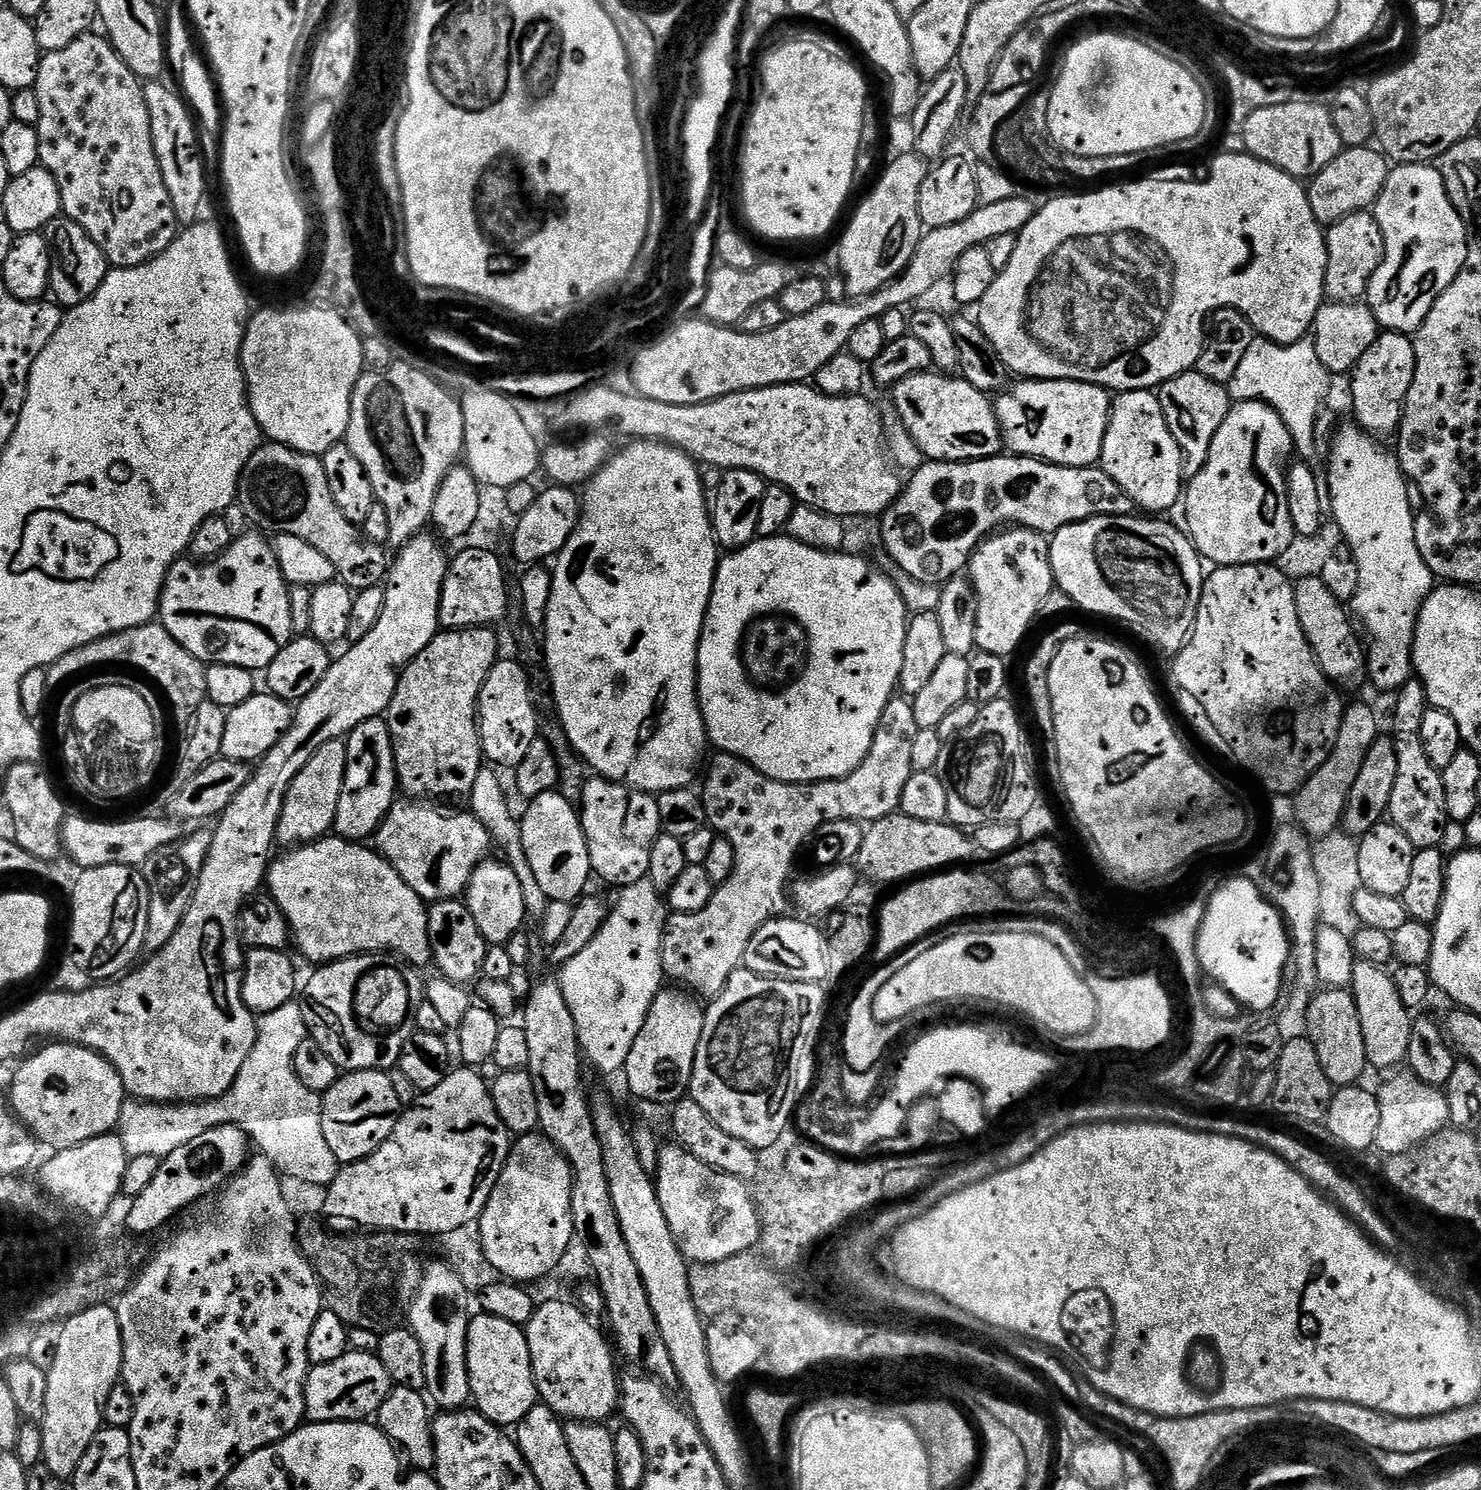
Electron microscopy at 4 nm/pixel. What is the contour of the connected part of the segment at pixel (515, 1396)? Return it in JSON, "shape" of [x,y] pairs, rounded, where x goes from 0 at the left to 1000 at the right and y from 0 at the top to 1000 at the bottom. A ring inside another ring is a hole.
{"shape":[[[319,883],[316,887],[316,924],[318,939],[320,940],[321,947],[326,949],[332,956],[348,957],[363,942],[357,895],[352,889],[342,887],[342,885],[323,883]]]}

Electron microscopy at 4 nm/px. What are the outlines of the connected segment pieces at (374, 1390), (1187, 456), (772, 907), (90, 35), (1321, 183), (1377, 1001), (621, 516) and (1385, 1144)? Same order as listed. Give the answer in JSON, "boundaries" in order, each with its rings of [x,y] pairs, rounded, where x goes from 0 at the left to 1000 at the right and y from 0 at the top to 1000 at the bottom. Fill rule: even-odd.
{"boundaries":[[[[236,906],[231,909],[231,911],[226,911],[226,914],[214,915],[209,917],[208,926],[205,929],[205,950],[211,956],[222,956],[223,954],[246,954],[253,951],[254,947],[261,941],[266,930],[263,922],[261,922],[261,917],[252,908]]],[[[809,249],[799,250],[783,258],[782,261],[785,278],[787,278],[787,286],[790,286],[790,291],[793,291],[793,297],[799,305],[799,318],[804,321],[814,313],[814,307],[817,305],[817,297],[820,297],[820,291],[822,291],[822,286],[828,283],[828,278],[833,272],[833,268],[828,260],[822,256],[817,256]]],[[[603,468],[598,477],[596,477],[596,485],[593,485],[590,498],[583,511],[568,523],[553,523],[549,526],[534,526],[521,523],[503,510],[500,510],[497,507],[483,506],[478,515],[474,534],[479,554],[488,563],[492,564],[493,568],[496,568],[496,584],[493,589],[490,589],[490,592],[483,595],[483,599],[479,603],[479,605],[474,608],[474,611],[469,613],[454,612],[452,614],[448,620],[447,630],[447,648],[449,656],[467,664],[471,669],[483,670],[490,662],[493,654],[496,654],[496,651],[502,648],[506,630],[509,630],[509,627],[512,627],[512,624],[515,624],[517,619],[529,615],[531,613],[529,611],[533,609],[535,579],[537,579],[540,568],[545,564],[546,566],[556,553],[563,552],[564,550],[588,552],[593,549],[598,549],[607,543],[609,530],[612,530],[612,525],[614,525],[616,521],[617,497],[621,492],[621,488],[617,482],[615,469]]],[[[60,20],[57,23],[50,26],[47,31],[42,31],[42,34],[36,34],[28,37],[26,44],[26,52],[24,53],[24,62],[26,63],[26,71],[28,73],[24,87],[26,90],[26,103],[27,110],[34,117],[36,117],[36,122],[39,122],[41,128],[41,139],[43,144],[47,146],[63,162],[66,162],[66,168],[72,170],[74,178],[76,180],[90,180],[96,176],[103,174],[108,172],[115,162],[120,157],[120,151],[117,146],[117,138],[115,136],[115,130],[112,128],[112,122],[109,122],[109,114],[107,114],[107,103],[104,103],[104,93],[101,90],[101,74],[99,74],[99,66],[97,65],[97,56],[94,51],[92,51],[82,42],[82,39],[76,32],[75,28],[70,23],[64,24],[64,21]]],[[[928,99],[907,99],[889,118],[885,119],[883,124],[885,141],[893,152],[903,150],[915,142],[926,140],[932,132],[933,125],[939,115],[939,108]]],[[[916,644],[912,664],[917,675],[917,686],[920,686],[920,697],[922,699],[922,710],[928,717],[943,717],[951,710],[954,680],[947,674],[940,652]]],[[[427,295],[419,304],[414,305],[411,311],[397,323],[393,330],[392,350],[385,358],[382,366],[375,374],[373,385],[373,395],[368,417],[366,421],[366,437],[370,446],[371,458],[374,463],[374,471],[379,482],[379,487],[388,501],[388,503],[403,521],[423,526],[431,532],[445,533],[464,529],[470,521],[473,507],[478,499],[478,491],[473,476],[473,467],[470,465],[470,442],[474,420],[479,404],[479,399],[483,387],[485,366],[481,358],[479,334],[475,334],[475,322],[471,309],[464,306],[460,301],[446,298],[442,295]]],[[[949,721],[936,726],[930,730],[930,738],[932,750],[928,770],[928,772],[935,773],[935,777],[951,773],[978,756],[979,742],[974,732],[960,726],[957,722]]]]}

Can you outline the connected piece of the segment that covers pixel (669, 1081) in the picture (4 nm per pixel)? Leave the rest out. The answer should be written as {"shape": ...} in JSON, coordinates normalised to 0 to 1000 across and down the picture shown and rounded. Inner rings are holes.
{"shape":[[[456,662],[451,662],[442,670],[436,681],[436,686],[431,697],[428,697],[428,702],[425,702],[425,710],[423,710],[420,720],[421,724],[424,724],[425,732],[431,738],[449,742],[453,742],[465,735],[477,679],[476,674],[469,668]]]}

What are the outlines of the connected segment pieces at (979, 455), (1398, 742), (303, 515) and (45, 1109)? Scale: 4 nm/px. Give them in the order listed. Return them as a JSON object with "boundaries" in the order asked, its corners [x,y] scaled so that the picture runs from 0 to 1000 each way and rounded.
{"boundaries":[[[[634,248],[621,250],[602,258],[601,265],[608,279],[607,284],[621,299],[622,307],[627,309],[650,311],[652,309],[665,309],[676,305],[679,300],[670,269],[650,254]]],[[[954,455],[946,460],[942,470],[939,493],[944,503],[944,522],[939,533],[937,550],[944,554],[949,562],[952,562],[955,569],[972,569],[974,560],[976,560],[979,551],[976,544],[976,530],[974,530],[973,516],[963,509],[963,503],[960,501],[960,479],[963,479],[966,474],[963,463],[959,456]]],[[[176,297],[176,301],[169,307],[169,310],[166,310],[162,319],[161,341],[167,346],[167,349],[170,351],[168,352],[174,355],[180,356],[184,358],[189,358],[204,361],[204,364],[209,364],[209,366],[212,366],[212,369],[216,370],[222,376],[223,380],[226,380],[230,391],[235,395],[238,396],[256,395],[262,386],[263,373],[259,371],[260,366],[253,364],[246,358],[244,352],[236,350],[236,348],[234,348],[234,345],[228,342],[228,337],[226,337],[226,332],[223,332],[223,326],[220,323],[220,315],[217,315],[216,306],[202,303],[192,298]]],[[[35,699],[28,703],[30,704],[25,709],[20,708],[13,715],[14,717],[8,725],[7,743],[11,750],[22,759],[25,766],[30,767],[30,765],[38,772],[49,770],[64,762],[74,762],[81,754],[81,746],[85,738],[84,727],[76,713],[65,706],[53,703],[52,701]]]]}

